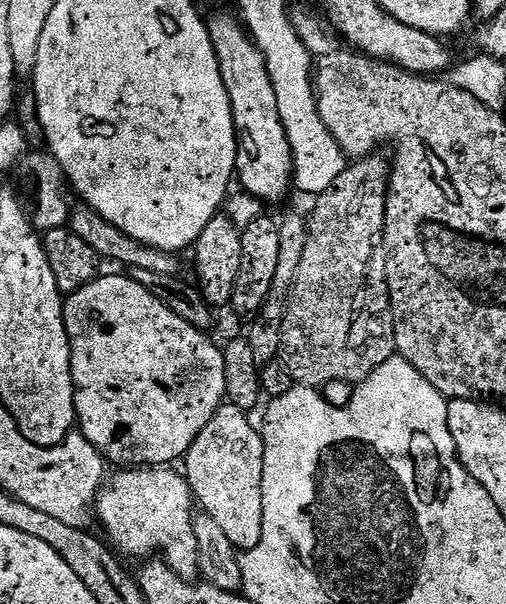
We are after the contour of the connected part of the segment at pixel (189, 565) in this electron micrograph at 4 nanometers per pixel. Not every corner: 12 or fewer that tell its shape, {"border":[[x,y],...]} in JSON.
{"border":[[172,466],[121,469],[95,519],[122,556],[198,578],[195,500]]}

